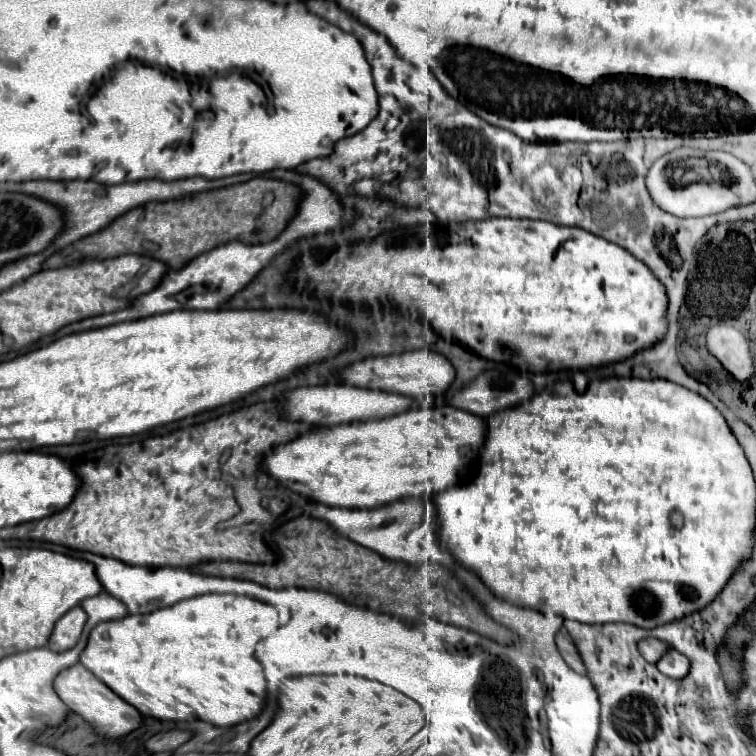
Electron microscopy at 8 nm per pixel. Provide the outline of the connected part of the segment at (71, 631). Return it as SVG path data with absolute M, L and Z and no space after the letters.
M75 606L71 608L57 624L55 624L55 630L49 638L49 644L47 648L53 650L53 652L65 652L65 650L71 650L77 642L79 642L79 636L83 632L83 626L87 622L87 614L83 612L81 606Z

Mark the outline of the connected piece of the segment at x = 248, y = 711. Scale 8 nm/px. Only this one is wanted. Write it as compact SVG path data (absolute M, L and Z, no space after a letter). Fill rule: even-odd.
M203 594L151 614L129 614L121 620L97 624L81 654L81 664L145 716L175 722L199 718L213 726L227 728L255 718L265 706L267 680L263 666L255 660L255 646L263 634L273 634L275 628L279 628L275 606L249 596Z

